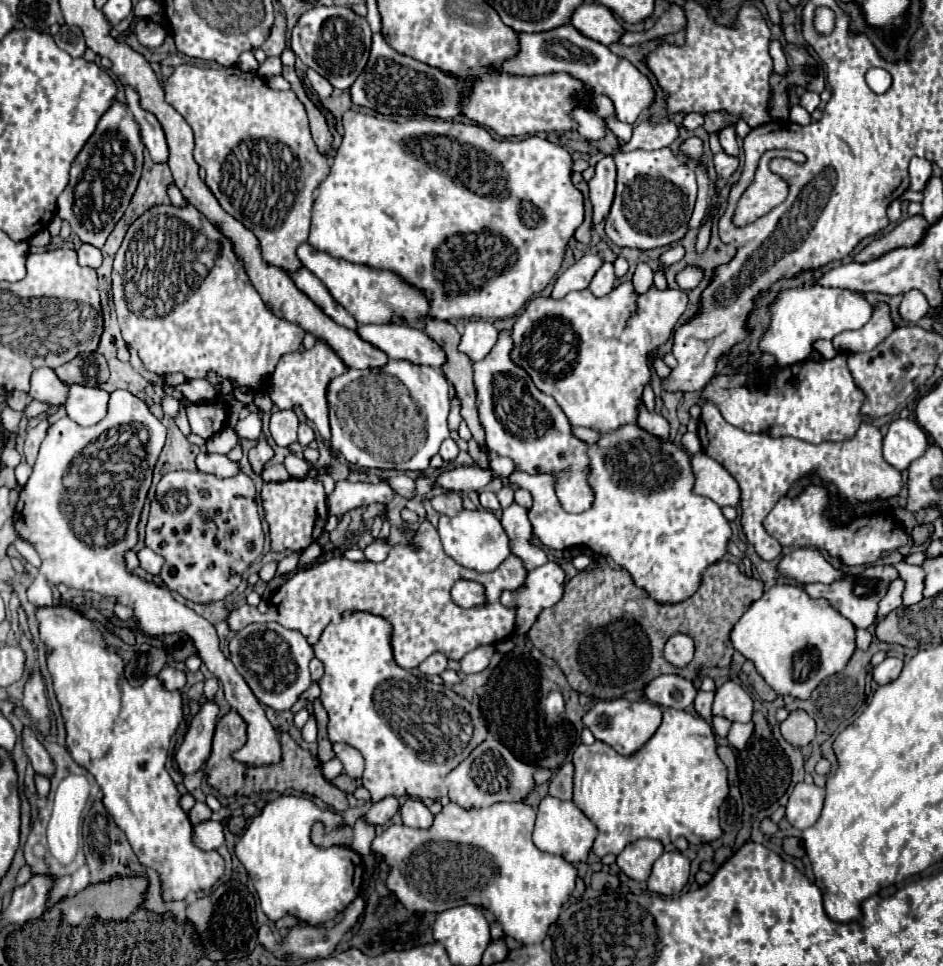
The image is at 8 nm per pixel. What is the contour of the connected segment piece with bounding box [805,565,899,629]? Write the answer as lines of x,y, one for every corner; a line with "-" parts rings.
869,565
865,571
857,573
857,575
847,575
839,581
833,581
829,585
823,585
823,583
811,583
811,585
805,585
805,591
819,599
819,597
827,597
829,603
843,615
847,617
857,629
869,629
877,623
877,607
879,607
879,601
885,597
889,585
899,577
897,569
893,565

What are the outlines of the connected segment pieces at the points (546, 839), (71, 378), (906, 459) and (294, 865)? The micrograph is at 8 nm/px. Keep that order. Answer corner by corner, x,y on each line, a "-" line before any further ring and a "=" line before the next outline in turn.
545,797
541,801
541,805
537,809
535,831
533,831
533,843
541,851
561,855
569,863
587,861
595,837
597,837
595,823
573,801
561,801
561,799
555,799
555,797
=
81,353
73,361
61,365
55,369
57,377
63,379
65,385
89,385
89,387
101,387
109,379
107,361
99,353
=
897,419
883,439
883,457
889,465
905,471
927,449
927,435
913,419
=
279,797
271,803
267,803
255,819
251,819
245,833
235,843
235,855
243,863
245,871
249,873
249,879
259,895
261,909
267,915
269,921
277,921
285,915
293,915
309,925
323,925
331,919
335,919
337,913
341,913
357,895
361,887
363,877
363,861
359,853
351,851
349,847
317,847
311,843
311,827
315,821
323,821
329,827
339,827
341,817
337,813
331,813
327,809
319,809
311,799
305,797

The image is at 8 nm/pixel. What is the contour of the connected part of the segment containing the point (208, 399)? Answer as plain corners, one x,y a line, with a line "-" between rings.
185,381
181,385
177,385
179,391
183,391
185,399
189,403
213,403
217,401
219,393
215,391
215,387
209,381

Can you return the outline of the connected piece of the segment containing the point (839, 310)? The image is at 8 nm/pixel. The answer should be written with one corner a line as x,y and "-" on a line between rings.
809,285
779,291
769,305
769,313
771,321
759,341
759,351
773,355
779,367
789,367
805,361
817,339
833,339
841,331
861,329
871,319
871,303
849,289
823,289
819,285

